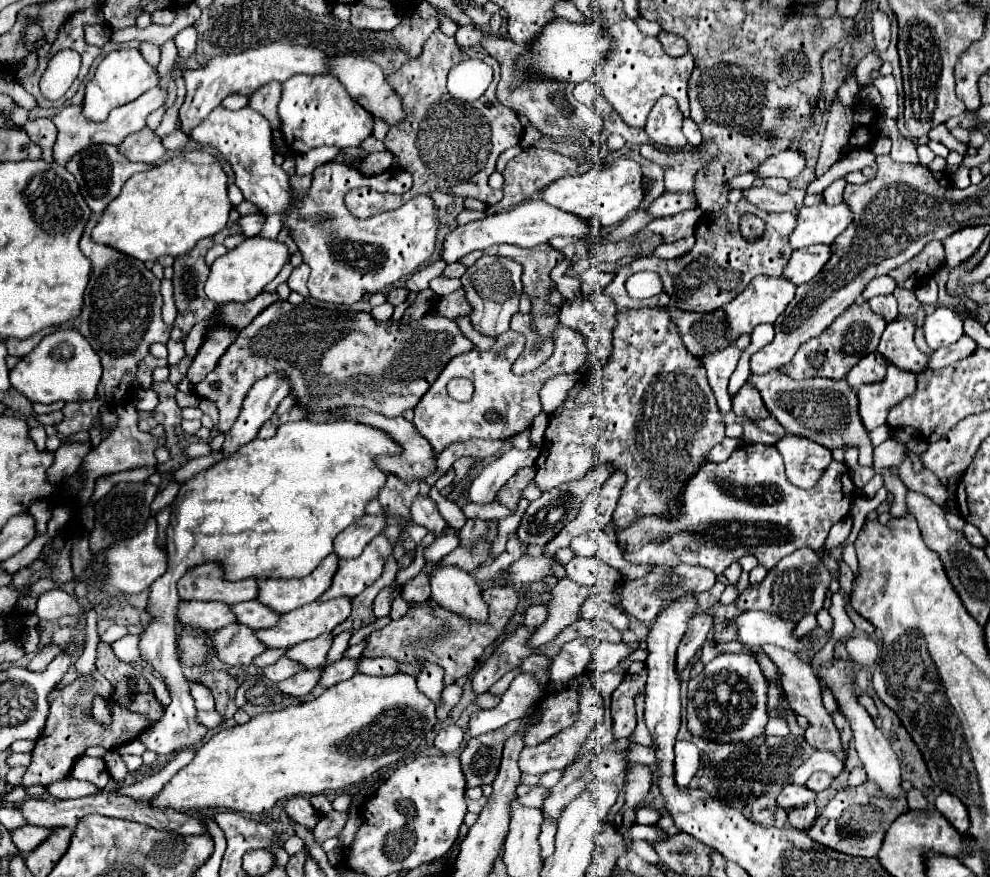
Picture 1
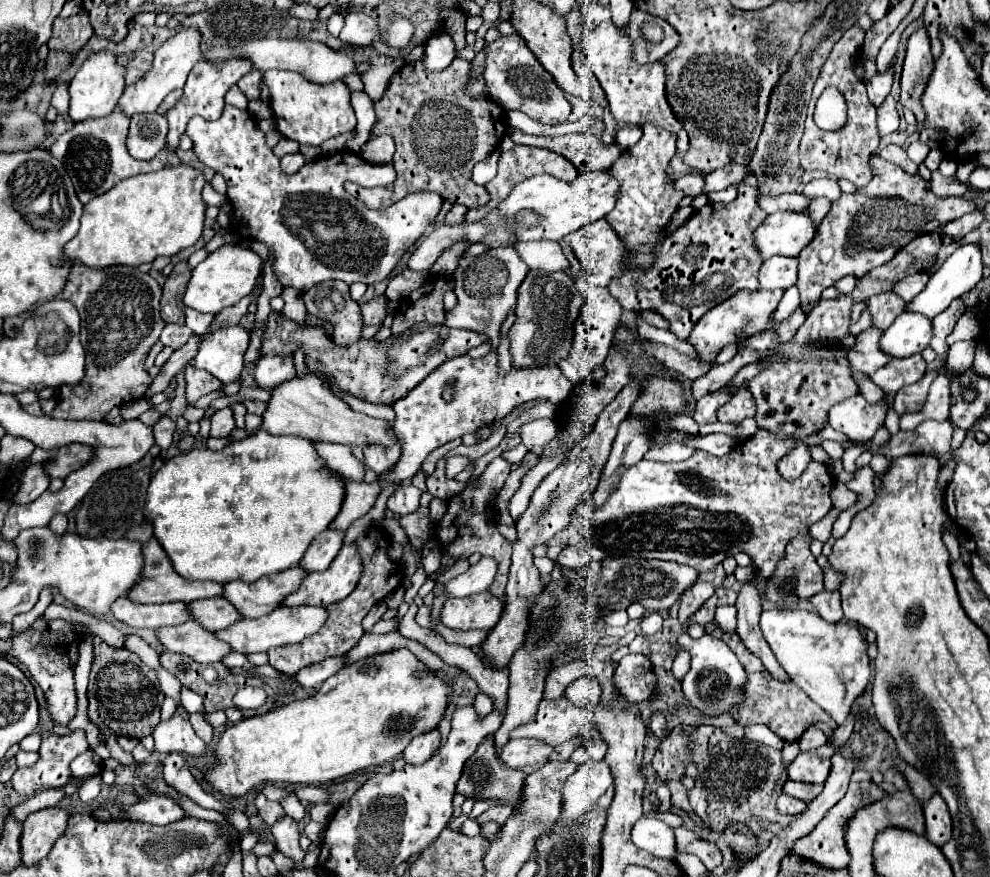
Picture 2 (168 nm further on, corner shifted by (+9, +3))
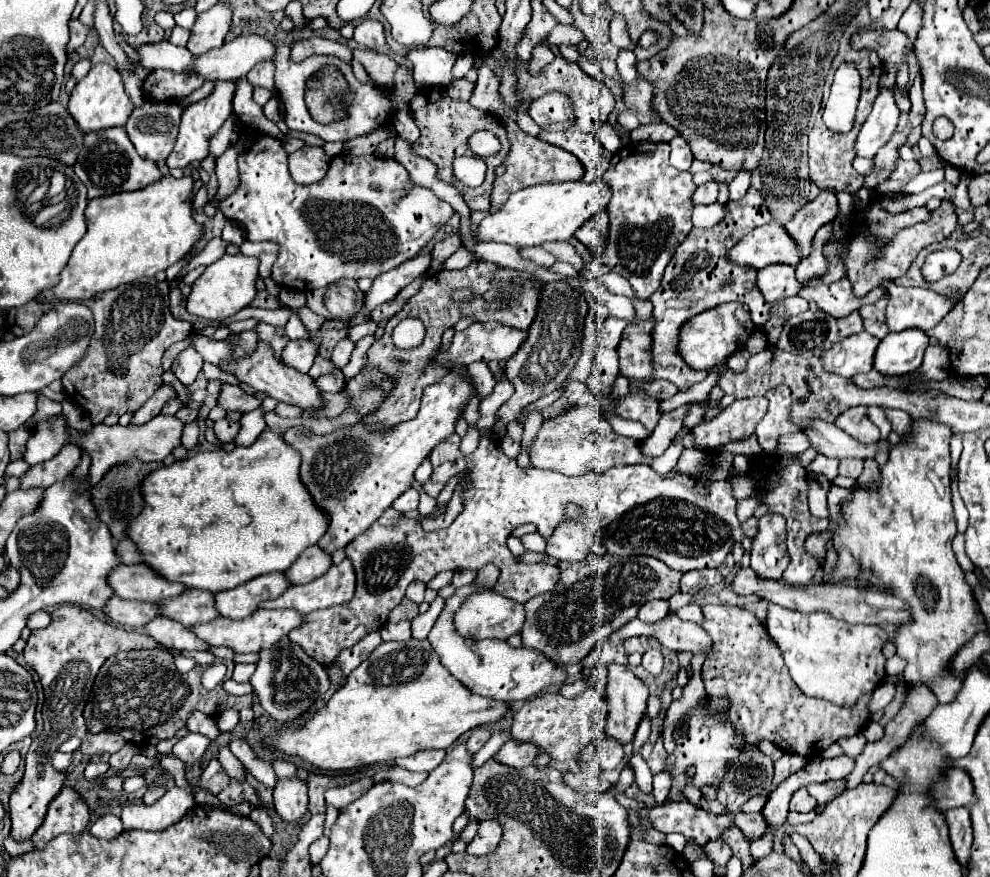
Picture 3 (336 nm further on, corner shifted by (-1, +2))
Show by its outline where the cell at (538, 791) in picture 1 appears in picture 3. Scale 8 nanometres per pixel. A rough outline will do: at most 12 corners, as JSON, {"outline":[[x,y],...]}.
{"outline":[[494,820],[478,824],[468,854],[484,856],[502,838],[502,826]]}

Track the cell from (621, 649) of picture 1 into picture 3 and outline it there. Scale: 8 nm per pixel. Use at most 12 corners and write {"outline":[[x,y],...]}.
{"outline":[[584,680],[568,682],[560,688],[566,698],[576,698],[586,690]]}

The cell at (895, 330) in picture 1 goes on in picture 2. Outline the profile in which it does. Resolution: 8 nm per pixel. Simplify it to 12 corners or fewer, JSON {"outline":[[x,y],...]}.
{"outline":[[866,329],[848,351],[856,371],[870,375],[890,359],[878,349],[882,329]]}

